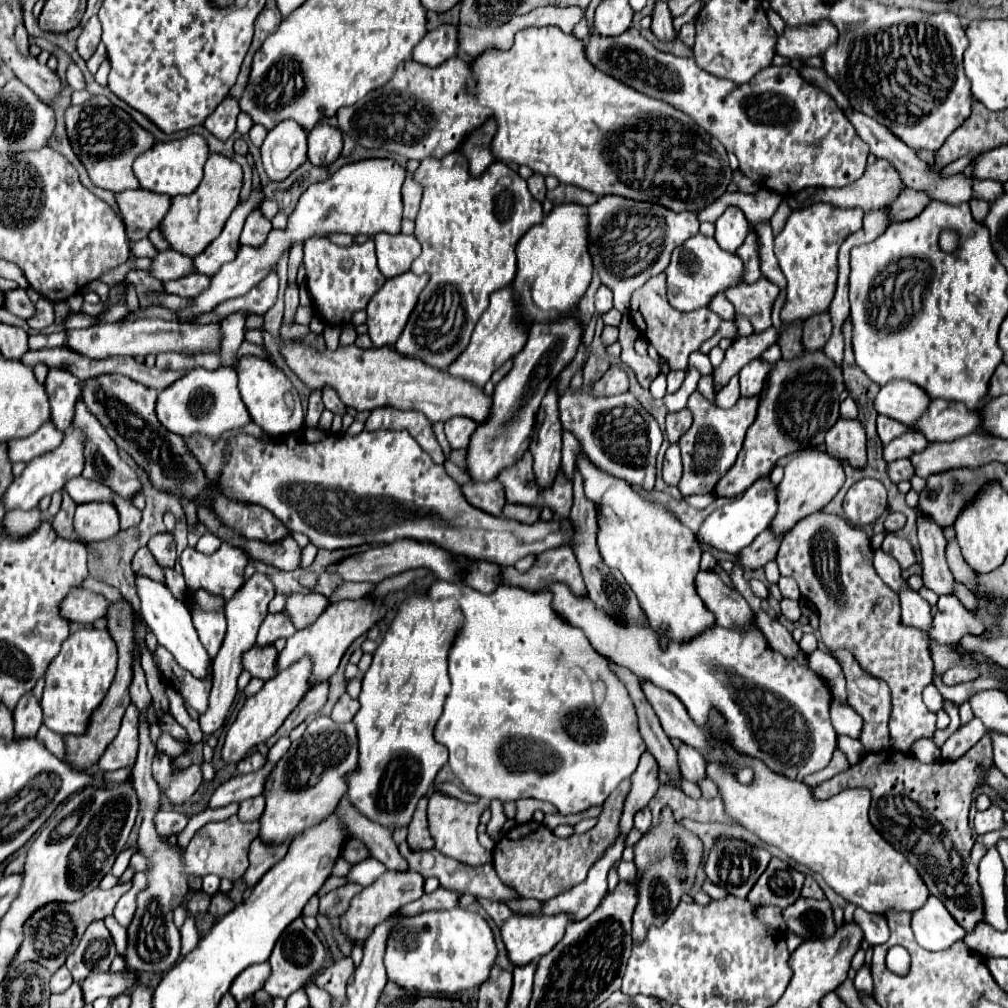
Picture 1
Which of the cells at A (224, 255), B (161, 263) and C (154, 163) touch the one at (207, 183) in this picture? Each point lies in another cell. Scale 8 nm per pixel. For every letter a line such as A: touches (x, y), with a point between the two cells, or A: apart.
A: touches (219, 233)
B: touches (182, 252)
C: touches (199, 183)

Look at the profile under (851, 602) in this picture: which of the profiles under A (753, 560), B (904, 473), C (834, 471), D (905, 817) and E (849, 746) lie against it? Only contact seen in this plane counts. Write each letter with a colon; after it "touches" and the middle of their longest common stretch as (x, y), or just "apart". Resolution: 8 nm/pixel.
A: touches (779, 545)
B: apart
C: touches (804, 518)
D: touches (899, 751)
E: apart

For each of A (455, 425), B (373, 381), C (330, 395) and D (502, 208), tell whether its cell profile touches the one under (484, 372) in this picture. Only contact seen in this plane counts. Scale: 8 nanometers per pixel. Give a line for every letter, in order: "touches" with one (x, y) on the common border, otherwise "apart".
A: apart
B: touches (463, 379)
C: apart
D: touches (476, 323)

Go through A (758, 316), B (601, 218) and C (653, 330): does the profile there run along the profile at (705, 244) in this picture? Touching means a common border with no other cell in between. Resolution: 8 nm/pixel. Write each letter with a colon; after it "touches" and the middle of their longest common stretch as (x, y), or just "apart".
A: touches (732, 285)
B: touches (678, 246)
C: touches (672, 304)

